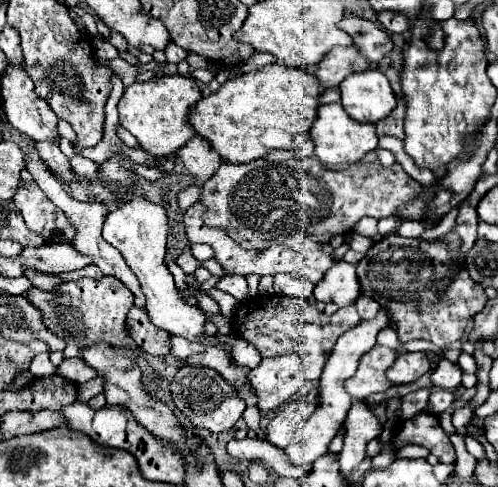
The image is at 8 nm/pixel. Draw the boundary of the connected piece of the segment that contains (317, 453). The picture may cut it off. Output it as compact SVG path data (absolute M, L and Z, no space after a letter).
M379 310L377 318L373 318L373 320L361 320L355 328L351 328L349 332L345 332L337 340L337 344L335 344L335 348L333 348L333 352L331 352L331 356L329 356L325 364L323 374L319 378L319 402L321 404L319 404L317 412L295 432L291 444L285 448L285 454L287 454L287 458L289 458L291 464L295 464L295 466L313 464L317 458L321 458L323 454L327 454L329 442L335 438L335 434L337 434L339 426L343 424L345 414L347 414L347 410L349 410L349 406L353 402L353 398L343 388L343 382L349 376L355 374L355 368L357 368L359 358L367 350L371 350L371 346L375 346L375 336L385 326L389 326L389 318L387 318L385 310Z

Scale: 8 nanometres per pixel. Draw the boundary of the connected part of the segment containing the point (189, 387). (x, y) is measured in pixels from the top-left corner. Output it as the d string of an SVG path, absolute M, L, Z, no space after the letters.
M205 366L179 368L175 378L169 384L169 390L171 390L173 402L181 410L181 414L193 426L207 428L211 432L231 430L245 410L245 402L237 396L237 390L233 386L227 386L227 382L223 382L223 378L219 378L219 372L207 370Z

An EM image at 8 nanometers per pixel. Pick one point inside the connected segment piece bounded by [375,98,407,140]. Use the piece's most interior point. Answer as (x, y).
(392, 125)

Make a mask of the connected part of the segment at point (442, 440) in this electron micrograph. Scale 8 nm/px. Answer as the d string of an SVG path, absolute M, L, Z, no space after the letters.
M427 410L405 420L405 426L401 426L391 440L393 450L403 448L405 444L425 446L433 456L439 458L439 462L445 462L445 464L455 462L455 450L449 436L441 428L439 418Z

